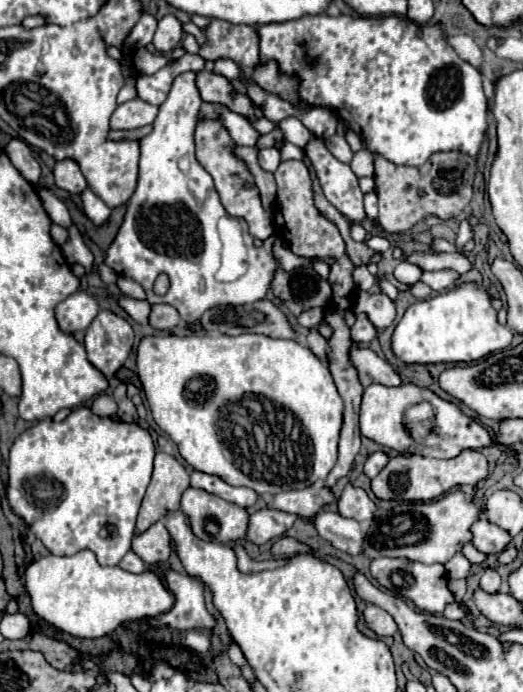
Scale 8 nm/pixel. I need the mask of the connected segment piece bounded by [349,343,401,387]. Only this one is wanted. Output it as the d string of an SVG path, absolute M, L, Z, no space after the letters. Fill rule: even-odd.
M351 343L349 349L349 361L359 373L359 381L363 387L371 383L387 383L387 385L399 385L401 377L395 373L395 369L381 359L371 349L361 349L355 343Z

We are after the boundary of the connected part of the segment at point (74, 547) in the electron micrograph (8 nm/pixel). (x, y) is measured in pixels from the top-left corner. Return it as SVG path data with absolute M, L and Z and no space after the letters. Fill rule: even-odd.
M81 407L61 423L43 419L15 439L9 455L7 501L49 553L75 555L89 549L101 565L119 565L131 549L139 503L151 481L153 457L155 445L143 427L137 423L115 423L109 417L99 417L91 409Z

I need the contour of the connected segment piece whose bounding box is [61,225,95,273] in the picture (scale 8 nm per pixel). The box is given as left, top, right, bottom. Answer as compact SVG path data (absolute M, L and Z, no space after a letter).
M71 225L67 231L69 231L69 241L61 247L65 259L69 263L81 263L87 269L87 273L93 273L93 269L95 269L93 267L93 253L83 243L83 237L81 237L79 229L75 225Z

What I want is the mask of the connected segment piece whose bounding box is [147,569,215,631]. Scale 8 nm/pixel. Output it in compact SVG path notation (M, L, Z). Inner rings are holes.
M173 569L165 573L165 585L175 595L175 605L169 613L147 619L151 627L169 627L179 631L189 629L213 629L215 617L207 611L205 595L203 595L203 581L199 577L183 575Z

